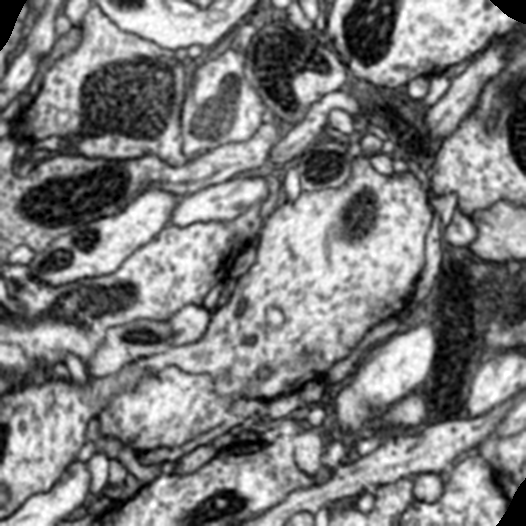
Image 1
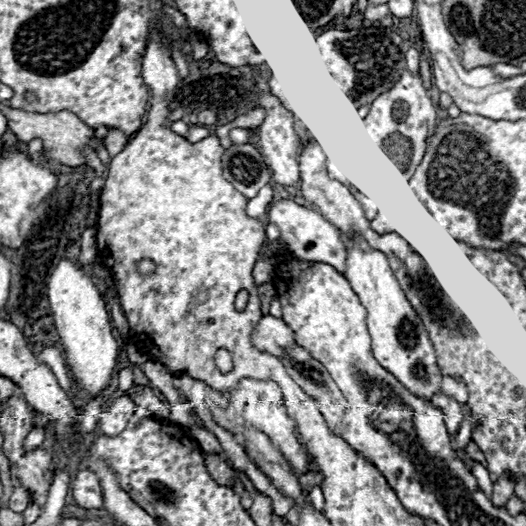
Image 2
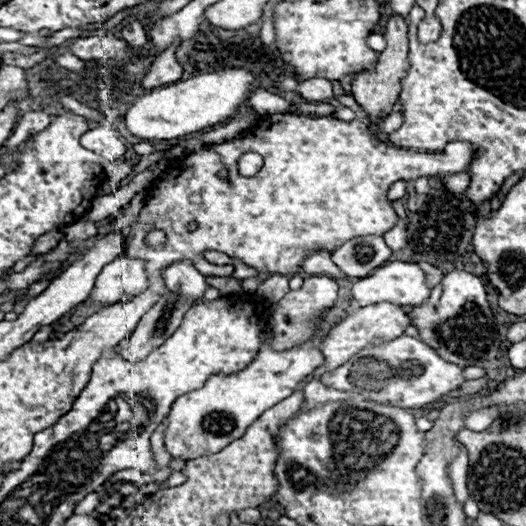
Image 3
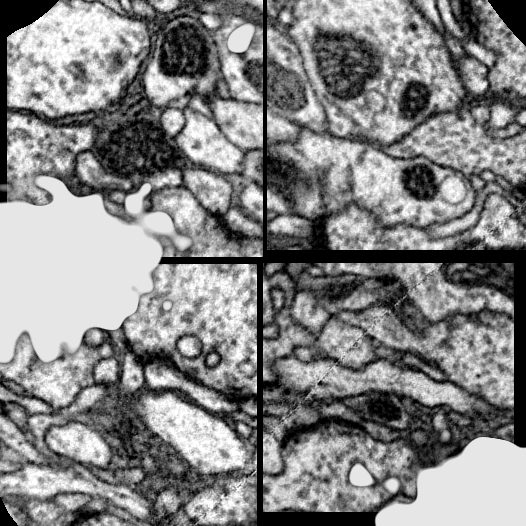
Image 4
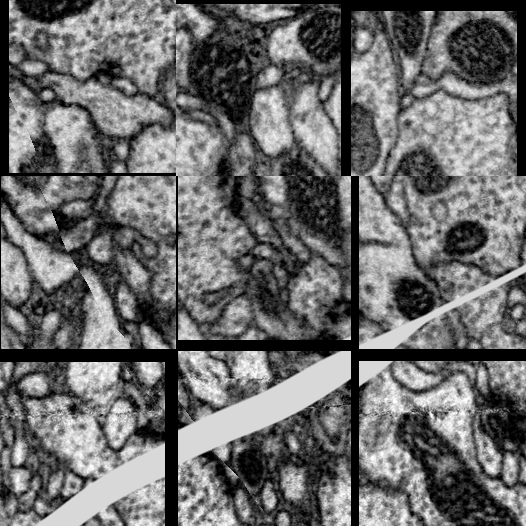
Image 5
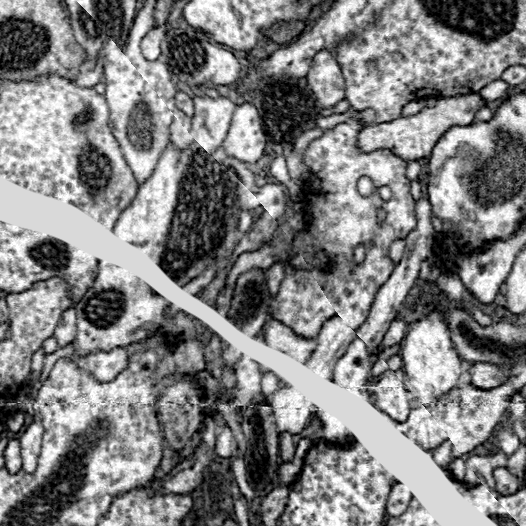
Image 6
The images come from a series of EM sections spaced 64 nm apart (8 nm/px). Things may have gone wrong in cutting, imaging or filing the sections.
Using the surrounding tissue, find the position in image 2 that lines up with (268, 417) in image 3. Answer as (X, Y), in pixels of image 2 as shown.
(404, 276)

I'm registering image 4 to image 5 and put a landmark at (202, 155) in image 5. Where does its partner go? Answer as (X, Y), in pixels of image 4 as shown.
(181, 221)

